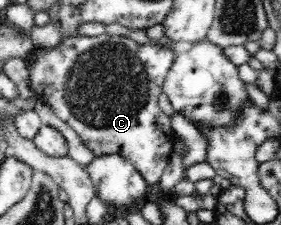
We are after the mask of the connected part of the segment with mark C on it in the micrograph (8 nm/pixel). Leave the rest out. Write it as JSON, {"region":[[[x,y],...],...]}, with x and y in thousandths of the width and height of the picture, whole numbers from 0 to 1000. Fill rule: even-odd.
{"region":[[[374,147],[327,164],[274,151],[181,218],[132,213],[93,284],[125,431],[253,560],[302,653],[345,698],[434,689],[541,822],[601,733],[626,609],[605,520],[559,458],[616,271],[616,218],[491,200],[459,164]]]}

